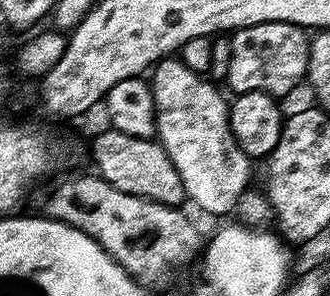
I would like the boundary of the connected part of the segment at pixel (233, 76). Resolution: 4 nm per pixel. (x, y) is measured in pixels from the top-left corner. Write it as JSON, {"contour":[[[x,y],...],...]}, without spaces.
{"contour":[[[265,22],[252,24],[248,28],[233,31],[228,38],[230,53],[225,67],[225,81],[230,82],[235,95],[244,92],[264,92],[283,96],[299,81],[305,79],[308,68],[310,38],[307,31],[300,26],[287,22]]]}

